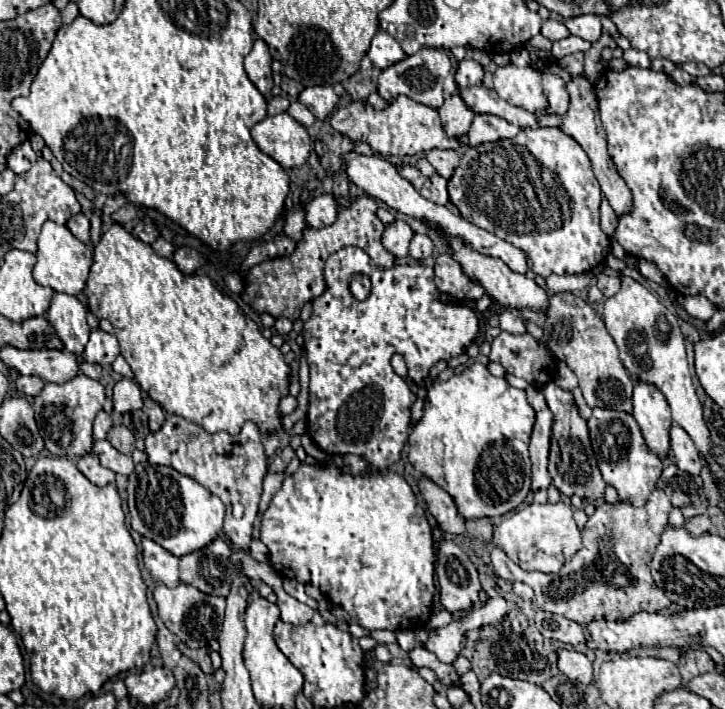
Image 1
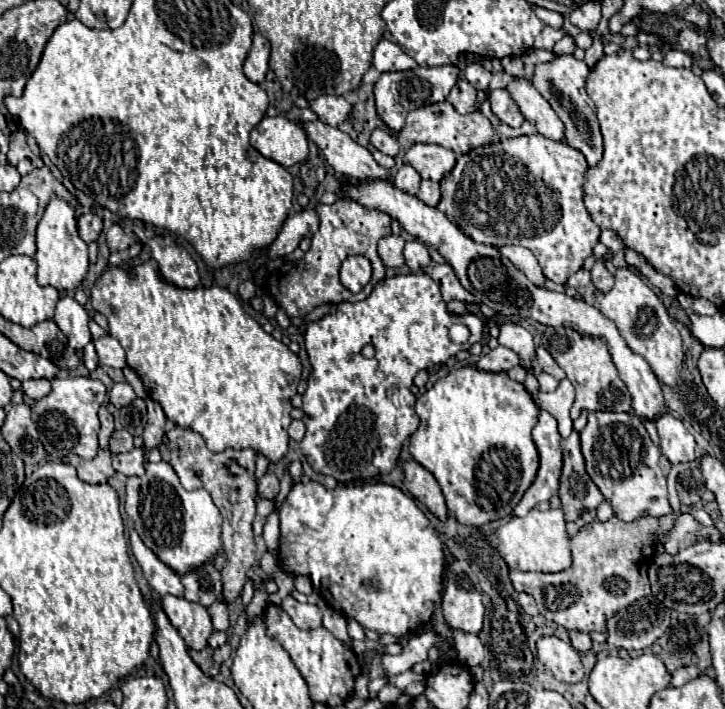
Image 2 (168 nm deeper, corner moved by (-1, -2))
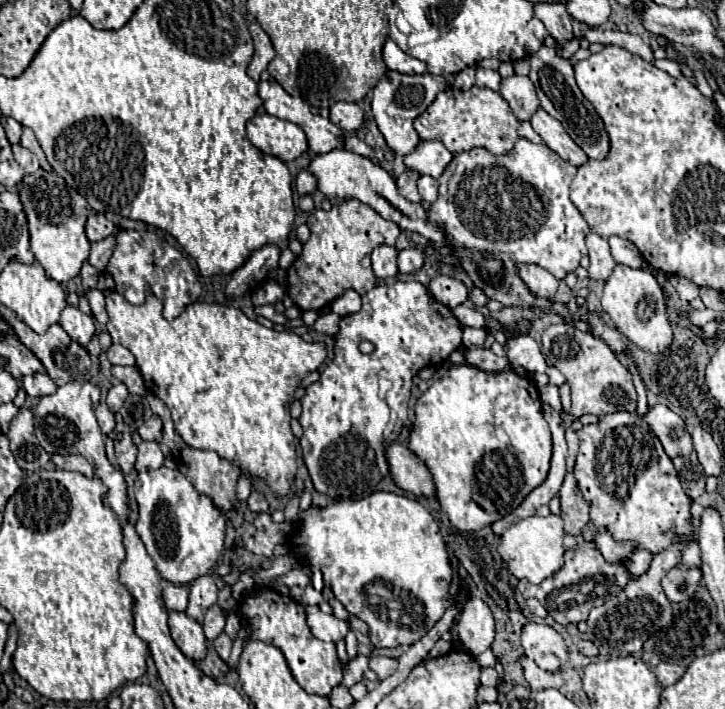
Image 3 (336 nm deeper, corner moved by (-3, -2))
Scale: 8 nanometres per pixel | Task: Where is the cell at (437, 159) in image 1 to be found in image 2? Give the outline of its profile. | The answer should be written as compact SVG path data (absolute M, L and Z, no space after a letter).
M414 143L406 149L404 161L412 165L422 179L440 181L456 163L456 155L446 147L432 143Z

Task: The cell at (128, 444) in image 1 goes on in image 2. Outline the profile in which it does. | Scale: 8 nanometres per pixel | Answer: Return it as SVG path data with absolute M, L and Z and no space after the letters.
M126 429L112 433L112 437L110 437L110 451L112 453L126 453L126 451L132 451L132 447L134 447L132 435Z

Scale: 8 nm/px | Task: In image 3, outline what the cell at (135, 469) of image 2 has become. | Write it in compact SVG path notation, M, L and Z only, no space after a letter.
M142 441L138 445L138 459L136 459L136 471L138 473L150 471L150 469L158 469L162 463L164 463L164 455L162 455L158 443Z

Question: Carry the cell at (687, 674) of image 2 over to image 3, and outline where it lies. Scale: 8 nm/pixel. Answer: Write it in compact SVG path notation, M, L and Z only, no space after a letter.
M660 663L654 667L654 673L658 675L658 681L662 683L662 687L674 685L682 675L684 675L684 667L676 665L676 663Z

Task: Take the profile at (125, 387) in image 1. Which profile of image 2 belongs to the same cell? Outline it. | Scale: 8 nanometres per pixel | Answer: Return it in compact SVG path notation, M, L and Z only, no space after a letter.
M114 383L112 391L110 391L110 403L116 409L120 409L124 405L130 405L134 399L136 399L136 393L128 383Z

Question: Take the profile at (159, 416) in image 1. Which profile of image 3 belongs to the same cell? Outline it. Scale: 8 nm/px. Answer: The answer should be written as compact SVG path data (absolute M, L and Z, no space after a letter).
M152 415L152 419L148 419L138 429L138 433L144 441L162 441L162 419L158 415Z

